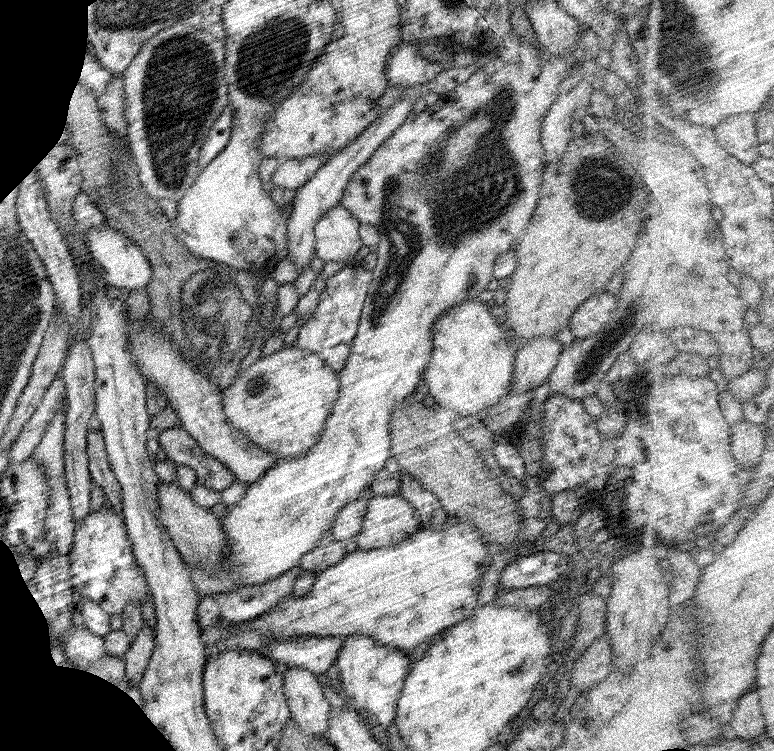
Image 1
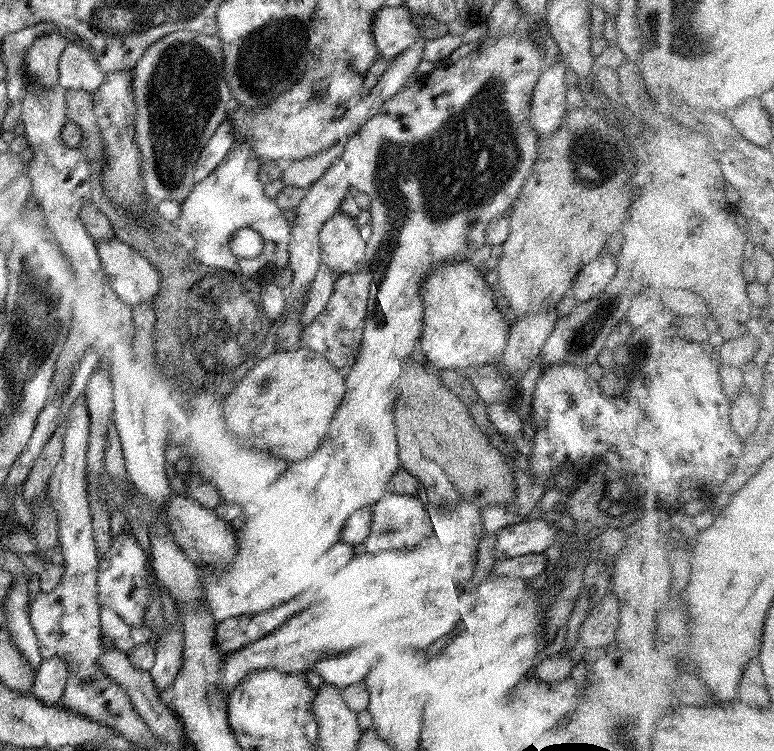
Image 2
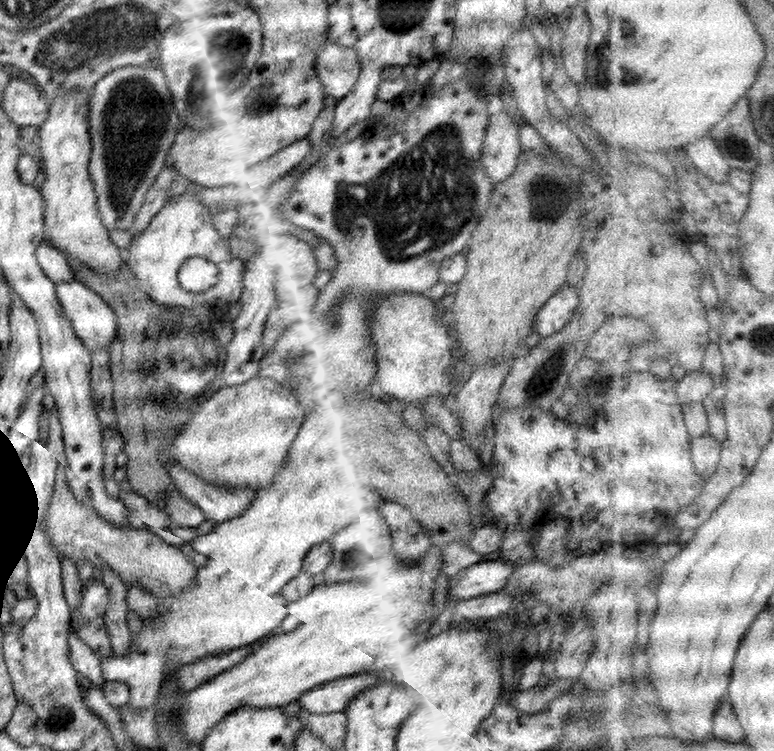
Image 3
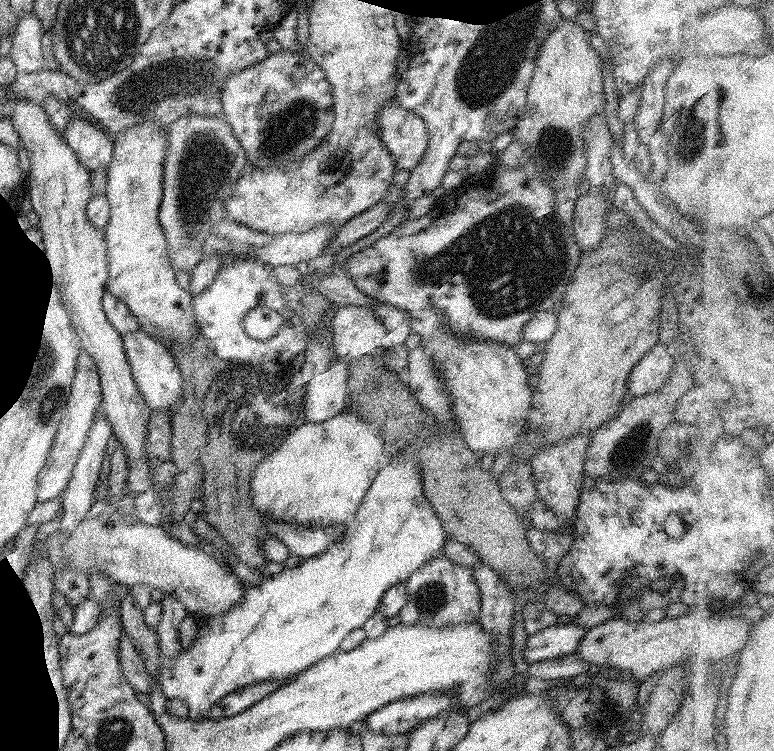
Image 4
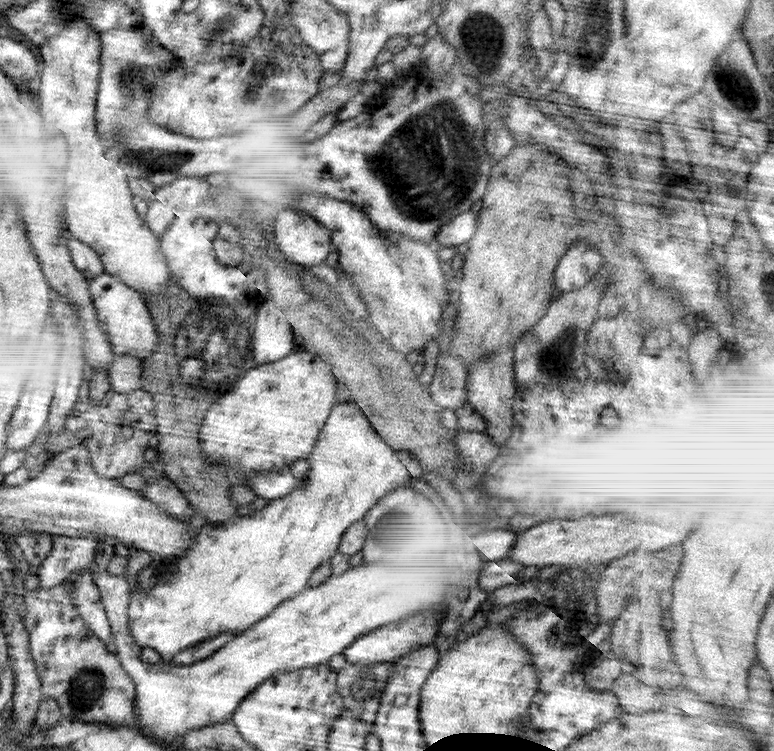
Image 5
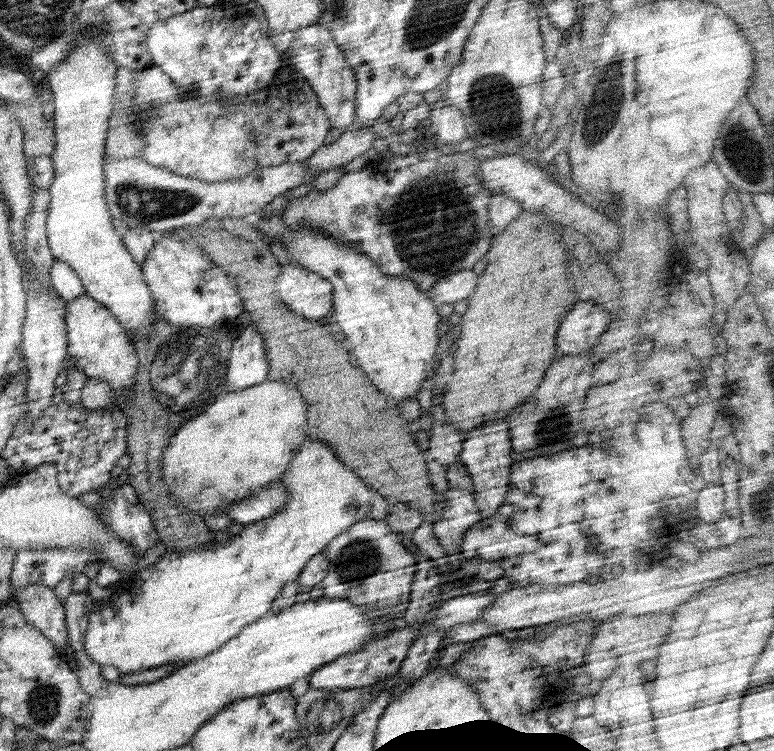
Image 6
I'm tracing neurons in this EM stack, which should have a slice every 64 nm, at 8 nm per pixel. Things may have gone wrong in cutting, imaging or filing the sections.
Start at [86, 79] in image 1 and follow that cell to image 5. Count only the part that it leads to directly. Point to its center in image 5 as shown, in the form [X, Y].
[22, 65]

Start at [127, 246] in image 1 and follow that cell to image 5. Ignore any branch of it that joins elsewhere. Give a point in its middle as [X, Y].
[122, 312]

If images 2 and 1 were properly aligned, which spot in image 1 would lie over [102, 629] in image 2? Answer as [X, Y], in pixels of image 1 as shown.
[78, 612]

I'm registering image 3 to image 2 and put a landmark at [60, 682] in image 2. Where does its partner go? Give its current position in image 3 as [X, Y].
[35, 721]

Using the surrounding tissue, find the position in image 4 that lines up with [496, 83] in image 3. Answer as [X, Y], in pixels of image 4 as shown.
[570, 156]

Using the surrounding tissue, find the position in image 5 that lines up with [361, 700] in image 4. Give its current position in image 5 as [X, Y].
[331, 635]

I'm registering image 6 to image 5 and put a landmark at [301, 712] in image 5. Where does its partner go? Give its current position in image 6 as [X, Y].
[258, 737]

